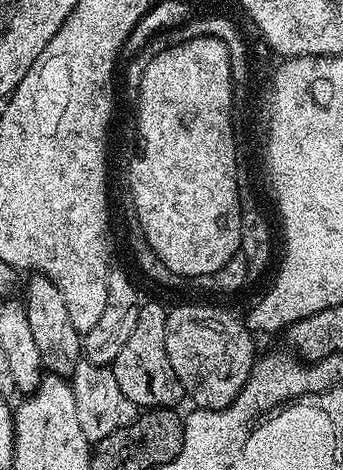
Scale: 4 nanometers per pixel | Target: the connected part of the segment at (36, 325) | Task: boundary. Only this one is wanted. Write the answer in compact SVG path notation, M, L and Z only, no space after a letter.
M32 274L29 277L22 305L30 322L30 334L34 334L34 342L38 345L40 367L53 376L70 378L82 359L82 334L74 322L70 322L70 310L66 310L66 298L62 298L62 290L58 290L58 286L54 286L54 282L45 276Z

